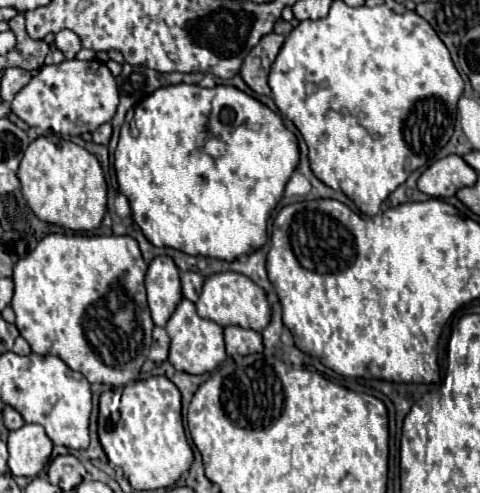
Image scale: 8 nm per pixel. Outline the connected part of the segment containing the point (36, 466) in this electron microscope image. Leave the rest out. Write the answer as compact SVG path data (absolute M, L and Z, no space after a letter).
M30 423L8 437L8 467L12 475L36 477L52 455L52 441L42 425Z

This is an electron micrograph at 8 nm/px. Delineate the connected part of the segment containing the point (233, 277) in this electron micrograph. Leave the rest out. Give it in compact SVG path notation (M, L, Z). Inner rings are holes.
M234 271L214 273L214 275L206 277L200 299L196 301L196 309L198 309L200 317L210 319L210 321L218 323L220 327L238 325L244 329L262 331L270 321L270 305L266 301L266 293L254 281L250 281L246 275L234 273Z

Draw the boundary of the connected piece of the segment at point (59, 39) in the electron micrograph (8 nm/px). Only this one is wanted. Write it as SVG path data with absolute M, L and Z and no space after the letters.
M62 29L60 33L56 33L54 45L66 55L66 59L74 59L74 55L82 49L80 37L74 31L70 31L70 29Z

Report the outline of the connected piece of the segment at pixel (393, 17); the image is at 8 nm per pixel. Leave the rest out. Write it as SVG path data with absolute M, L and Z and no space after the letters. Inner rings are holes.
M334 1L332 7L330 7L330 13L324 19L300 21L298 27L292 29L292 33L286 37L276 61L272 63L272 69L270 69L270 75L268 75L268 85L272 89L272 97L274 97L274 103L280 109L280 113L286 115L296 125L296 129L302 133L302 137L308 145L308 151L310 151L308 157L310 157L312 173L328 187L332 187L334 179L336 179L338 187L344 191L344 195L348 199L352 199L356 203L356 207L368 217L378 215L382 201L396 187L400 187L412 171L430 163L434 159L434 155L448 143L448 139L452 137L452 131L454 131L456 103L458 103L458 99L462 95L462 89L464 89L464 81L462 81L460 73L456 71L446 45L436 35L436 31L428 25L428 21L424 21L418 13L414 13L414 11L394 13L388 5L348 7L344 1Z

